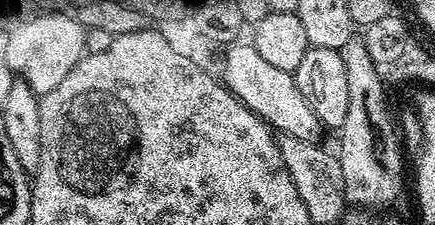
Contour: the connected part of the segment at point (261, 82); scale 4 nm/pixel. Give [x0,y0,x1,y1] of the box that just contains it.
[219,41,323,142]

